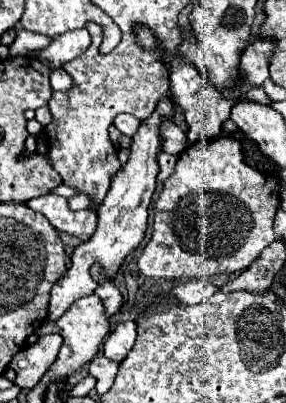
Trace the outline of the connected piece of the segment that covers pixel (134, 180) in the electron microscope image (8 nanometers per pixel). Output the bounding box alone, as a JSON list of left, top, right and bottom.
[48,95,176,321]

